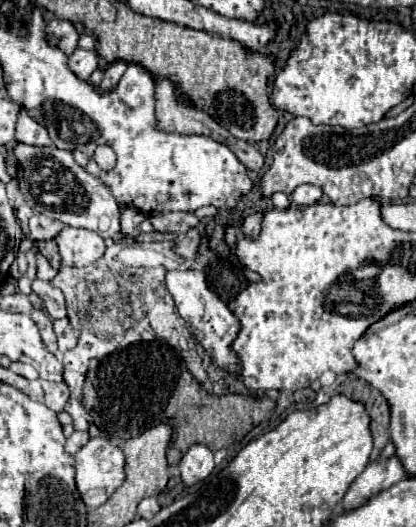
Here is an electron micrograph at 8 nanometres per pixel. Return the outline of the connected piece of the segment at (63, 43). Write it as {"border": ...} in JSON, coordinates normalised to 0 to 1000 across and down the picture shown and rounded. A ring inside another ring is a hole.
{"border":[[[125,36],[111,44],[106,63],[111,63],[111,78],[139,89],[144,97],[154,97],[159,104],[178,101],[178,93],[188,89],[188,63],[168,40]]]}

